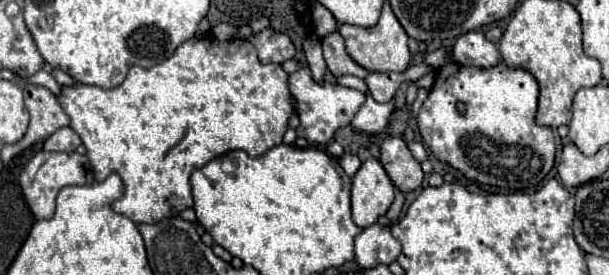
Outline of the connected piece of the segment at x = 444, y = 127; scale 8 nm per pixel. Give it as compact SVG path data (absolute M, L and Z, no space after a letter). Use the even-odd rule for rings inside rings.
M451 62L437 72L435 86L417 116L417 126L425 146L467 180L525 192L547 176L555 160L551 128L535 124L537 98L537 80L521 68L513 70L499 62L489 70L481 70ZM459 102L465 104L463 114L457 110Z

